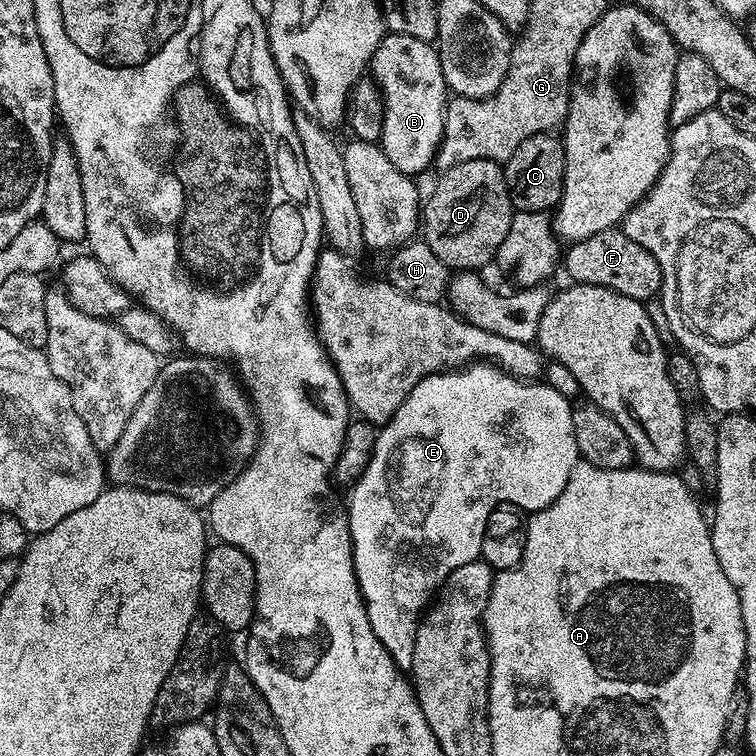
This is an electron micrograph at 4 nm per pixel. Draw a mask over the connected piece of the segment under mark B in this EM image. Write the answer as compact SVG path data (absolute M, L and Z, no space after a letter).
M388 32L372 56L370 76L384 97L384 121L378 143L394 167L408 176L419 177L419 172L433 167L444 137L444 109L450 93L442 74L439 51L427 40Z

